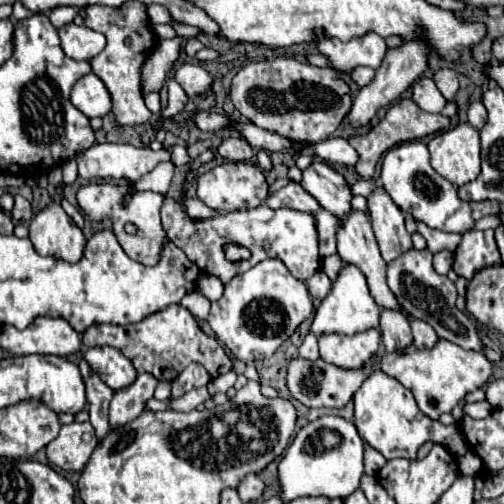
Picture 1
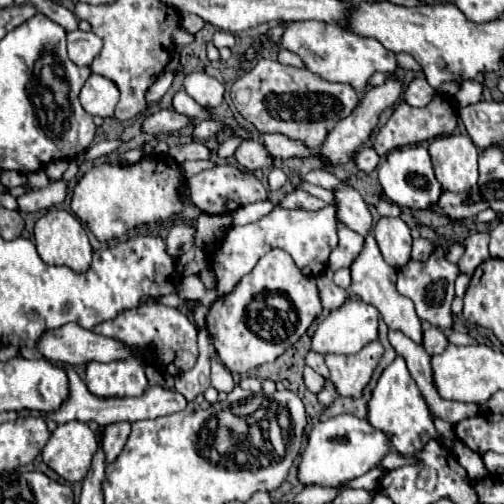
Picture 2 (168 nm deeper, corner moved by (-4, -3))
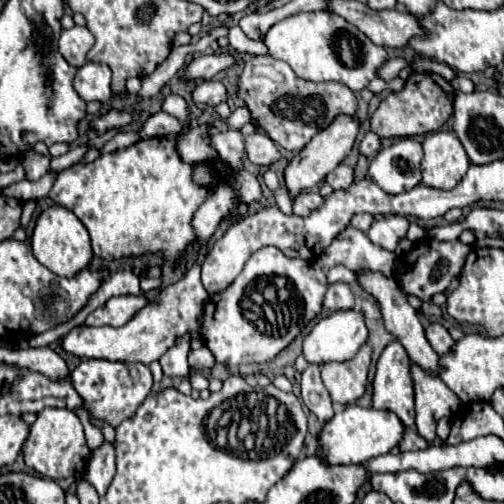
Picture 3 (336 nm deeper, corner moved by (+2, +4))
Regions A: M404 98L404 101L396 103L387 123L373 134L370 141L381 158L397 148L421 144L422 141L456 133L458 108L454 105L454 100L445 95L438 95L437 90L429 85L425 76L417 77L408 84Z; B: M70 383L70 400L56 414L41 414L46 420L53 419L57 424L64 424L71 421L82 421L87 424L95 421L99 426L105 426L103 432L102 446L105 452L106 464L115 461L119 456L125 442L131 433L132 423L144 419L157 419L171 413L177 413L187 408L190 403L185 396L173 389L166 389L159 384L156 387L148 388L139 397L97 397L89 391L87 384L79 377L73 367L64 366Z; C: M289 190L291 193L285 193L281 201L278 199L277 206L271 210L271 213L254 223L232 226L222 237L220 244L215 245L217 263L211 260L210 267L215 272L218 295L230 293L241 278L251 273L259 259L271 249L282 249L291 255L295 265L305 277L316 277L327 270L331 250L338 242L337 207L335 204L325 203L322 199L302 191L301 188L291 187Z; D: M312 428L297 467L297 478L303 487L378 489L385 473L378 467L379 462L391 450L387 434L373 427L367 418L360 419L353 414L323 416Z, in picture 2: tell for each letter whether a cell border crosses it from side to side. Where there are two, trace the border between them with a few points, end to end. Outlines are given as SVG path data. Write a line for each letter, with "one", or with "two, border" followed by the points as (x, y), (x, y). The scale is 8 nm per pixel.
A: two, border (437, 93), (425, 106), (421, 107), (412, 106), (404, 99)
B: two, border (131, 423), (126, 420), (120, 420), (105, 426)
C: two, border (327, 203), (323, 208), (316, 210), (304, 208), (290, 209), (277, 205)
D: two, border (377, 467), (375, 466), (365, 474), (353, 478), (344, 487)

